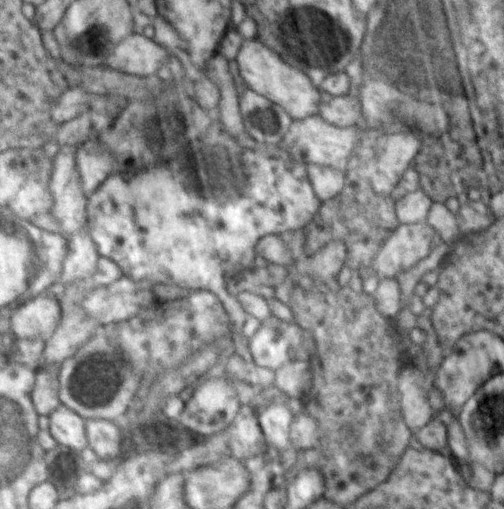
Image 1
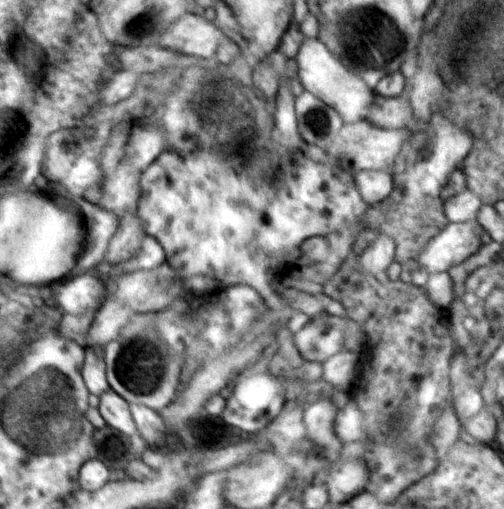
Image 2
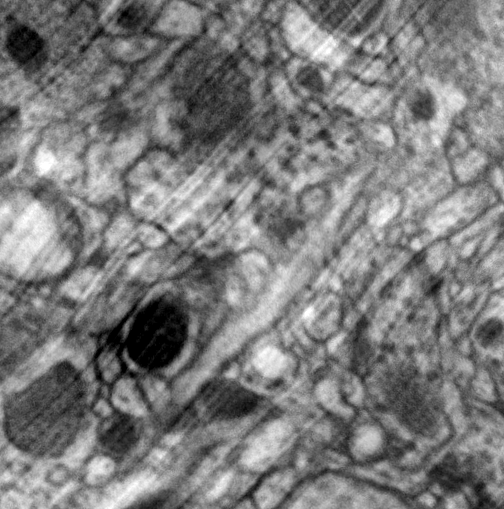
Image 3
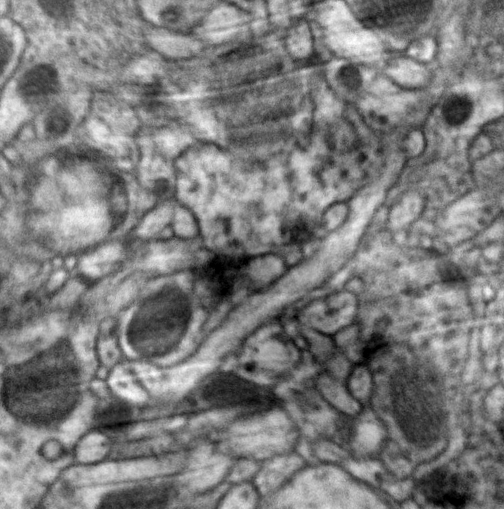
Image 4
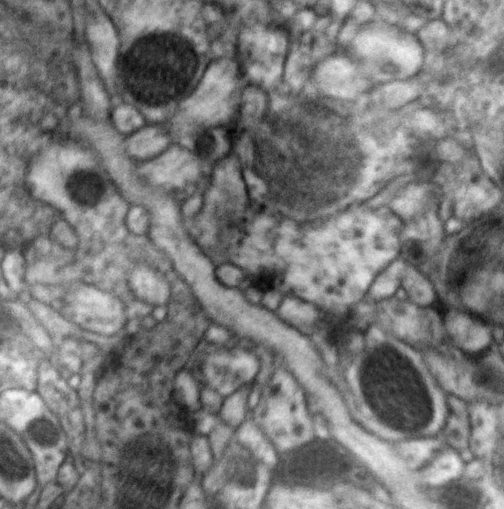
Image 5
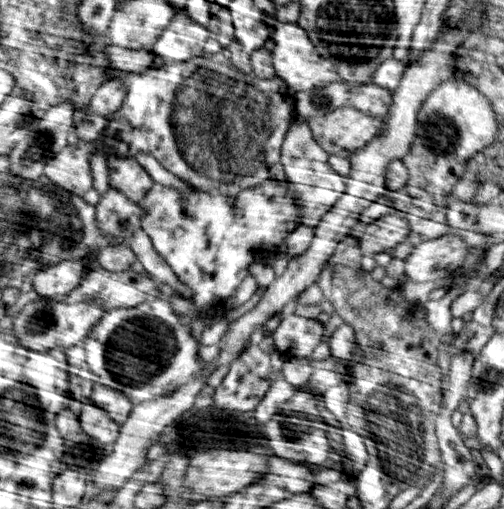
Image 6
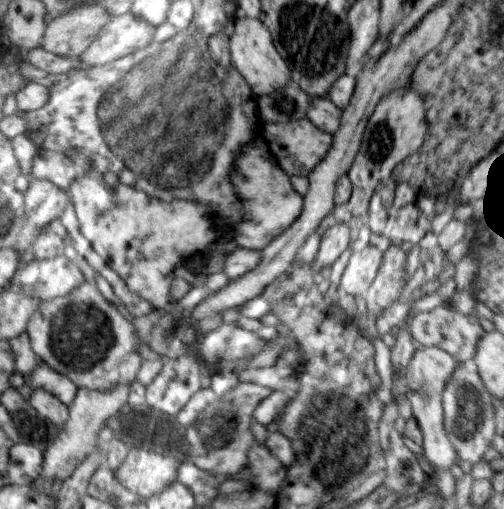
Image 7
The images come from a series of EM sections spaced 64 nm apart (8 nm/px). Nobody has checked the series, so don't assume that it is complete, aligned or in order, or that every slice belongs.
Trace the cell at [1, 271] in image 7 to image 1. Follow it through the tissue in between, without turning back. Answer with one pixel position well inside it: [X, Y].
[38, 318]

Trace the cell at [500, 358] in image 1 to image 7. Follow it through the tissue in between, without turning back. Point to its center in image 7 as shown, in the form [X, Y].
[424, 382]

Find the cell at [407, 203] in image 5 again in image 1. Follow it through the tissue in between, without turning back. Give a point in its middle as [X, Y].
[95, 162]

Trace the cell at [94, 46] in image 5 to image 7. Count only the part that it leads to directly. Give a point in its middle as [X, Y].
[364, 15]

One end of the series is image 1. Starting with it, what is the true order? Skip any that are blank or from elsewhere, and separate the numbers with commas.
1, 2, 3, 4, 5, 6, 7

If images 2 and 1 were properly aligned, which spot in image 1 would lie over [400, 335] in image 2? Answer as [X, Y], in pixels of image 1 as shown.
[347, 346]

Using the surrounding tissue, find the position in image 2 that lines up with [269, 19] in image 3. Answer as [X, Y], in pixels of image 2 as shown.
[284, 52]

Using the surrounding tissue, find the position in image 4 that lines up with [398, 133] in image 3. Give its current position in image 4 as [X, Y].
[427, 139]

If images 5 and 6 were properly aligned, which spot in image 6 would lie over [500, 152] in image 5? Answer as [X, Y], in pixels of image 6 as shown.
[45, 129]

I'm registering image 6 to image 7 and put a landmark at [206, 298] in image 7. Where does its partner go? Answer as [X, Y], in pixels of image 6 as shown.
[271, 288]

